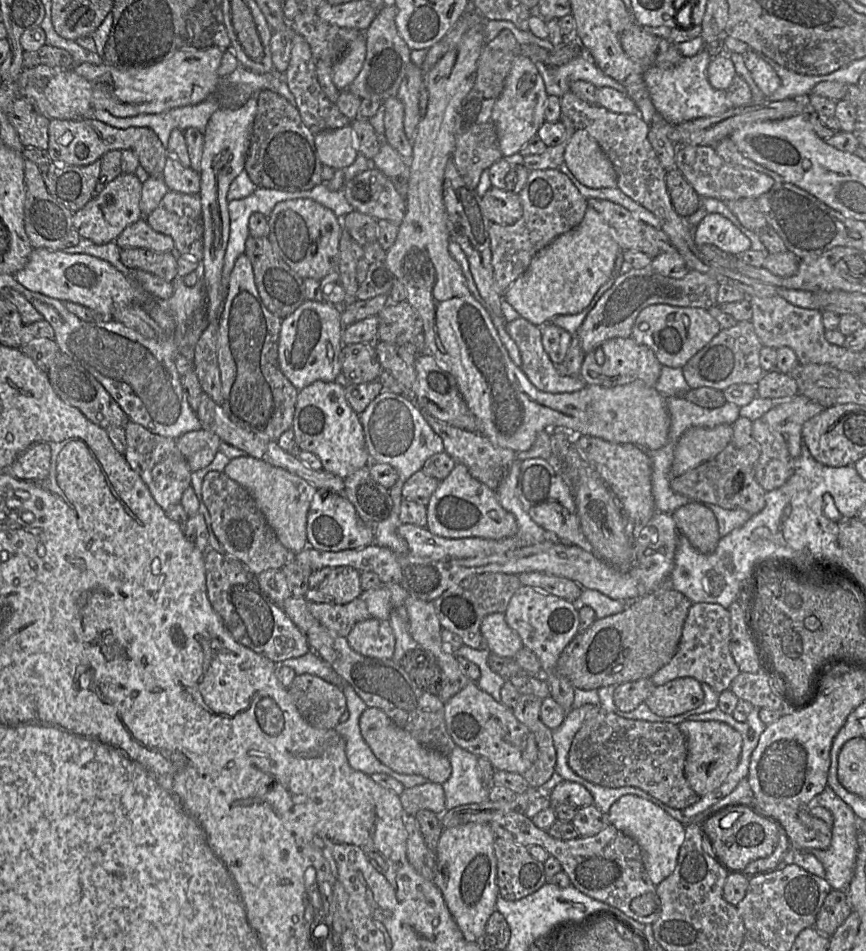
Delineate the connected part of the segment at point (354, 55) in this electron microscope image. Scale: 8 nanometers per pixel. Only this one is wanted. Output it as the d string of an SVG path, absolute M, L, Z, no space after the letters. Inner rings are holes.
M362 32L350 45L347 53L333 65L332 80L340 90L346 90L359 74L366 57L366 37Z

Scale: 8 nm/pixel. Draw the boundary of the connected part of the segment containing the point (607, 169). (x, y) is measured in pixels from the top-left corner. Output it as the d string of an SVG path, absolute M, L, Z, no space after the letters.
M585 130L572 135L564 152L564 164L589 188L617 188L617 174L611 161Z

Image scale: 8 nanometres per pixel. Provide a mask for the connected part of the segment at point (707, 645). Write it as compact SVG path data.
M693 603L683 624L681 639L675 655L649 679L655 686L661 686L677 678L691 677L701 684L707 684L718 694L730 690L732 681L741 673L730 651L730 631L728 609L714 603Z

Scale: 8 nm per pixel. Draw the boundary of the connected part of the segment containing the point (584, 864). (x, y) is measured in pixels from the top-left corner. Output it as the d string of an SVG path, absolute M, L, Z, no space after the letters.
M507 814L488 823L498 838L524 846L538 845L554 856L561 864L571 884L585 895L619 909L635 921L651 925L660 915L659 907L648 916L640 916L631 908L632 901L644 894L656 894L656 886L650 880L643 864L639 844L629 835L607 826L598 834L560 840L538 828L525 814Z

